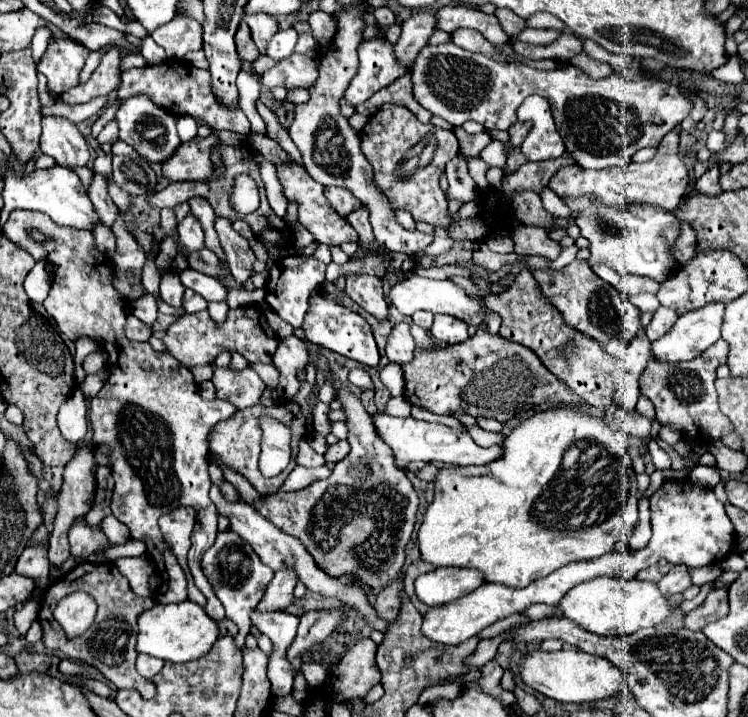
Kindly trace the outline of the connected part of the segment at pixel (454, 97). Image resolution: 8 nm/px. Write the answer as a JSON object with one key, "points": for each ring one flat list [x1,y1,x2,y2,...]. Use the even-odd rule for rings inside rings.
{"points":[[452,42,424,46,410,74,414,100,452,126,476,120,488,130,508,130,516,122,516,110,522,100,530,94,540,94,550,102,568,156,582,168,626,166,638,150,646,146,658,148,660,140,692,108,674,84,658,76,644,74,644,78,634,76,628,80,620,74,610,74,594,80,572,64,558,70,534,70,520,62,498,62,480,52,462,50],[658,114,662,124,654,124]]}

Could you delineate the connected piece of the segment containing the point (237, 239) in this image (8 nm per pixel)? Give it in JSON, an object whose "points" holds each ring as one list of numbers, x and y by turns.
{"points":[[216,218,214,228,220,236,220,244,224,248,226,262,228,262,232,276,236,278,236,282,246,282,252,276,252,272,254,272,252,266,256,262,256,256,250,250,248,240,242,234,238,234,232,228,232,222,226,218]]}

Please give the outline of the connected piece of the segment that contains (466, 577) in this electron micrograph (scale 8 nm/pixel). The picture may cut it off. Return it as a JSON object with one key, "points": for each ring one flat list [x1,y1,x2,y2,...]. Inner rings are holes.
{"points":[[436,568,416,578,414,588,420,602,428,606,446,604,482,586,482,574,470,568]]}

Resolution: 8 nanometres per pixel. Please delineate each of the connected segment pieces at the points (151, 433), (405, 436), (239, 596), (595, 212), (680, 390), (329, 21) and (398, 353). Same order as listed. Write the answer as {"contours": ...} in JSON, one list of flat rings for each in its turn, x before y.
{"contours":[[[14,210,14,212,10,212,10,218,4,224,2,234,6,234,12,242,16,242,20,246,26,242,32,248,32,246,36,246,36,240,32,240,30,230,40,230,48,238,46,242,40,242,40,244,48,252,48,262,54,264,52,288,50,288,48,298,44,300,46,312,56,320,58,328,68,338,74,340,76,332,84,332,84,334,96,338,98,342,102,342,104,350,110,354,110,376,108,376,106,384,102,386,102,390,92,398,90,424,94,430,94,436,92,436,94,448,98,448,100,444,108,446,108,462,112,466,114,480,116,480,114,494,112,494,112,514,122,524,128,526,132,538,138,538,146,544,148,556,154,560,154,564,162,576,162,586,156,592,156,600,162,604,180,602,180,600,184,600,184,590,186,590,184,574,160,534,158,518,180,506,192,506,196,512,200,512,202,506,210,506,210,522,214,526,210,540,216,538,218,510,208,498,208,492,212,486,210,474,208,474,208,466,210,466,208,434,216,422,230,418,236,412,236,408,230,402,220,400,220,398,212,400,212,402,202,400,198,394,196,382,194,382,194,374,190,370,186,370,174,356,170,356,168,352,152,350,152,346,148,342,132,342,126,338,124,326,126,326,126,318,130,314,130,302,112,288,114,264,106,256,102,256,94,250,94,240,88,230,62,228,62,226,50,222,50,216,46,216,46,214,38,214,38,212,30,212,30,210]],[[384,412,372,414,374,428,378,430,378,436,392,448,394,452,394,464,404,468,412,462,442,462,442,464,456,464,456,466,468,466,468,464,488,464,498,460,502,456,502,446,490,446,482,448,478,446,470,434,452,430,444,424,436,422,424,422,416,418,394,418]],[[230,530,218,532,214,546,204,552,202,570,208,578,208,582,212,584,214,594,224,604,226,616,240,628,240,632,236,634,236,644,244,646,244,638,248,636,248,628,250,628,250,612,254,610,256,602,260,602,260,598,272,578,272,570,258,558,258,554,242,538,238,538,238,534,234,534]],[[586,198,582,202,566,202,576,218,582,236,590,242,590,260,588,264,608,264,620,274,642,274,650,276,656,282,664,282,678,270,678,262,670,256,674,240,678,236,680,222,666,210,654,210,650,206,638,208,628,206,626,210,608,210,608,206,590,206]],[[724,340,712,344,706,352,696,356,690,362,660,362,650,356,648,366,640,376,640,394,646,396,656,408,656,420,660,426,670,426,678,430,682,440,690,444,714,442,732,432,730,420,718,412,718,396,714,390,716,368,726,362,728,346]],[[312,12,310,18,308,18,310,26,312,26,312,34,314,38,318,40,318,44,324,48,326,42,330,42,330,38,334,36,334,30,336,30,336,18,332,14,326,14,326,12]],[[400,322,392,328,390,336,388,336,388,344,386,344,386,356,390,362,396,364,404,364,410,362,414,356,414,338,410,334,410,324,408,322]]]}

